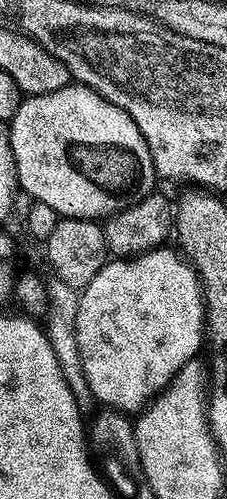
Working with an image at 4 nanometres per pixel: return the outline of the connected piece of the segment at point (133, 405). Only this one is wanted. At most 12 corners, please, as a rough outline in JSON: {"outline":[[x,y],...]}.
{"outline":[[110,259],[74,334],[96,403],[140,413],[203,348],[192,264]]}

